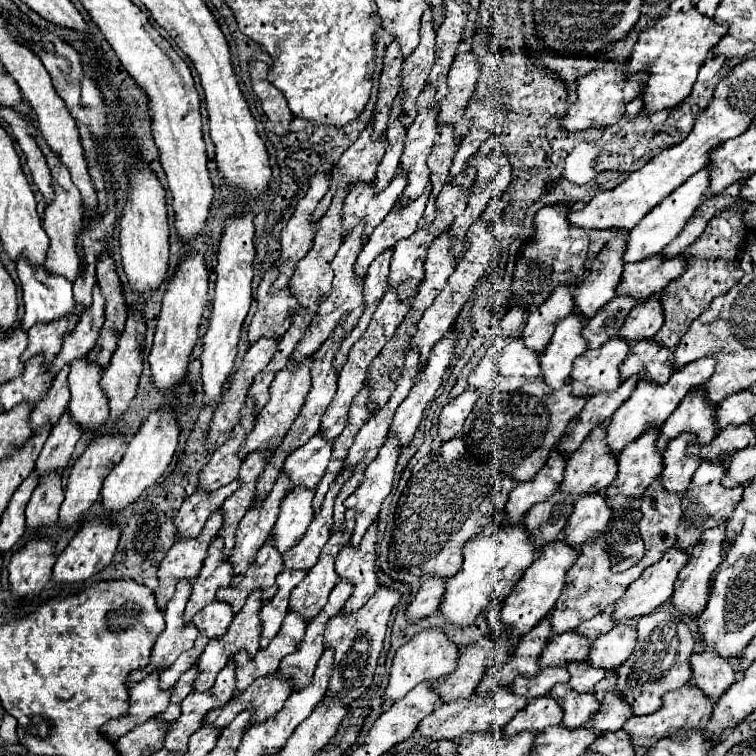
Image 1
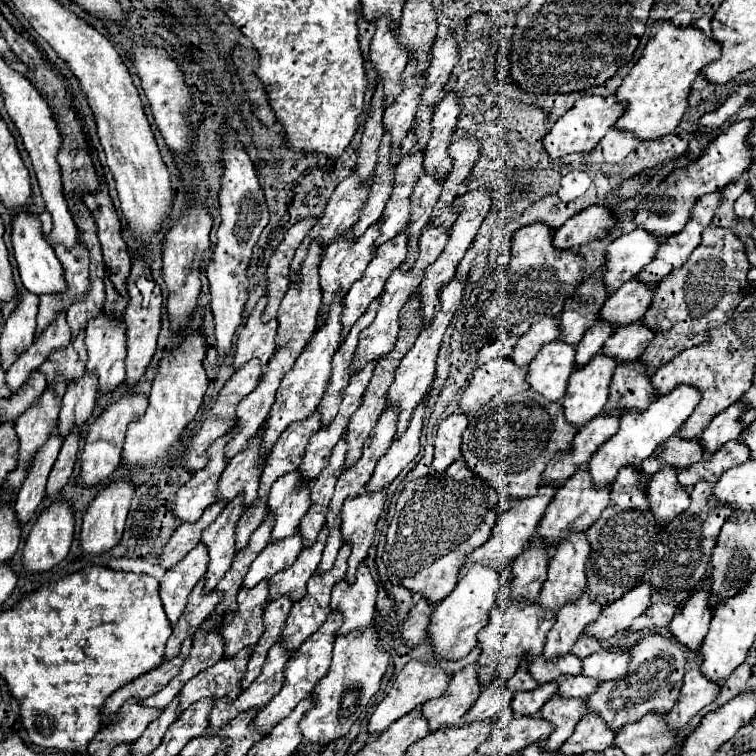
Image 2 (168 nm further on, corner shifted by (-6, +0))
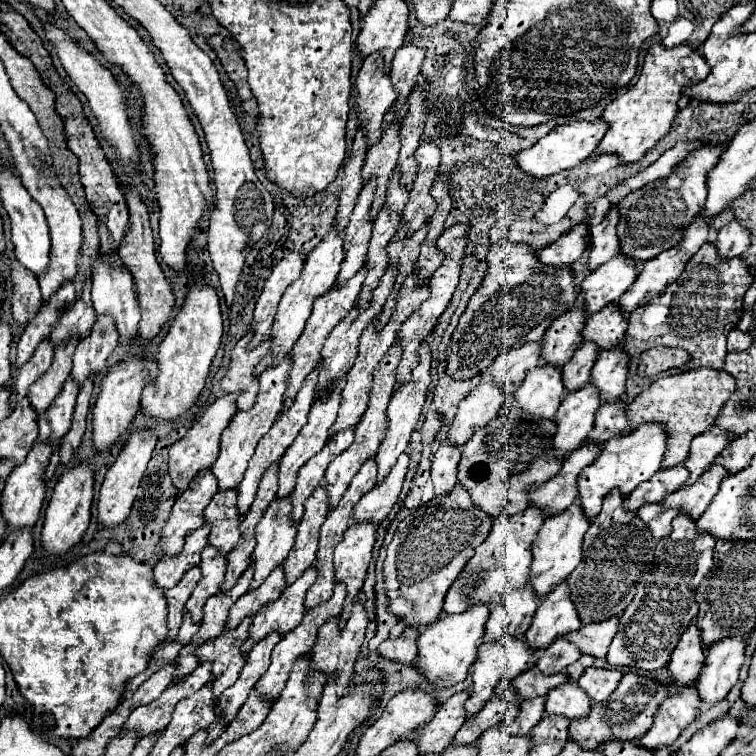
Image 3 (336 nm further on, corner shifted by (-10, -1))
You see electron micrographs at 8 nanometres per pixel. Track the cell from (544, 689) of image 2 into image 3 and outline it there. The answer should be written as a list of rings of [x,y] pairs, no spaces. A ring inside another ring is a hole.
[[[535,697],[529,701],[521,701],[519,705],[519,735],[529,735],[529,731],[545,717],[545,697]]]

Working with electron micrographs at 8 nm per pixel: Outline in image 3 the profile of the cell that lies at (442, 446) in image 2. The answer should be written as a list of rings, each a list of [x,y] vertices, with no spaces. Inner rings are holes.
[[[447,441],[435,453],[433,465],[431,465],[431,479],[433,479],[433,487],[435,487],[437,497],[451,493],[451,489],[457,485],[459,457],[461,457],[461,449],[447,443]]]

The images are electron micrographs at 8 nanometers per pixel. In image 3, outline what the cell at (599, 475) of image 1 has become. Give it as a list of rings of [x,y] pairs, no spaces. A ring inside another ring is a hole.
[[[579,501],[571,505],[571,509],[565,509],[563,513],[555,517],[547,517],[535,543],[533,543],[533,563],[529,573],[529,585],[539,593],[539,599],[545,597],[555,585],[559,585],[567,575],[579,565],[581,561],[581,543],[583,535],[589,529],[589,519],[583,515],[583,509]]]

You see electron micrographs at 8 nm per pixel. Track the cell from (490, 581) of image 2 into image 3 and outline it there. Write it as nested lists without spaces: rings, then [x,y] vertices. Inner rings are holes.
[[[477,605],[459,615],[441,615],[441,619],[437,619],[433,625],[421,627],[417,637],[419,655],[415,659],[415,667],[419,669],[419,673],[435,687],[437,685],[453,687],[459,681],[463,681],[469,673],[471,663],[477,657],[477,647],[481,643],[479,639],[485,633],[487,617],[489,617],[489,609],[483,605]]]

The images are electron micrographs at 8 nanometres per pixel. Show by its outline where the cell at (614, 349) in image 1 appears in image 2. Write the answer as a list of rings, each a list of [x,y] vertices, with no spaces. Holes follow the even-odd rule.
[[[597,354],[591,358],[591,362],[571,374],[567,392],[561,398],[567,422],[581,428],[591,418],[603,412],[603,404],[607,404],[607,392],[615,368],[615,360]]]

